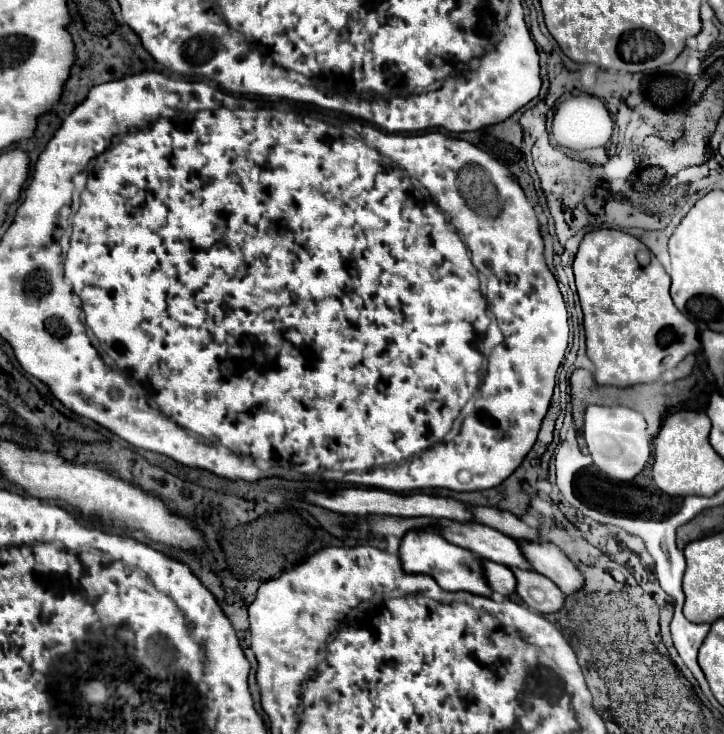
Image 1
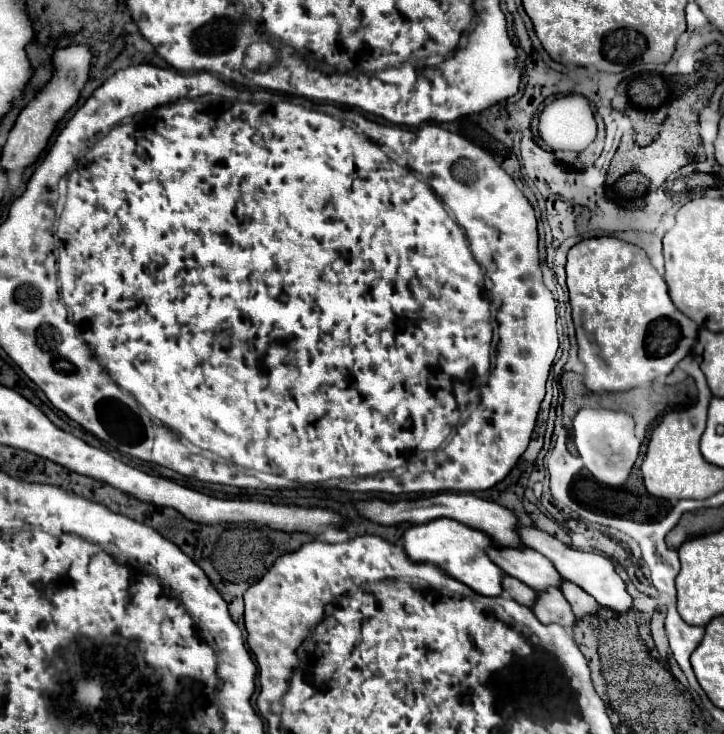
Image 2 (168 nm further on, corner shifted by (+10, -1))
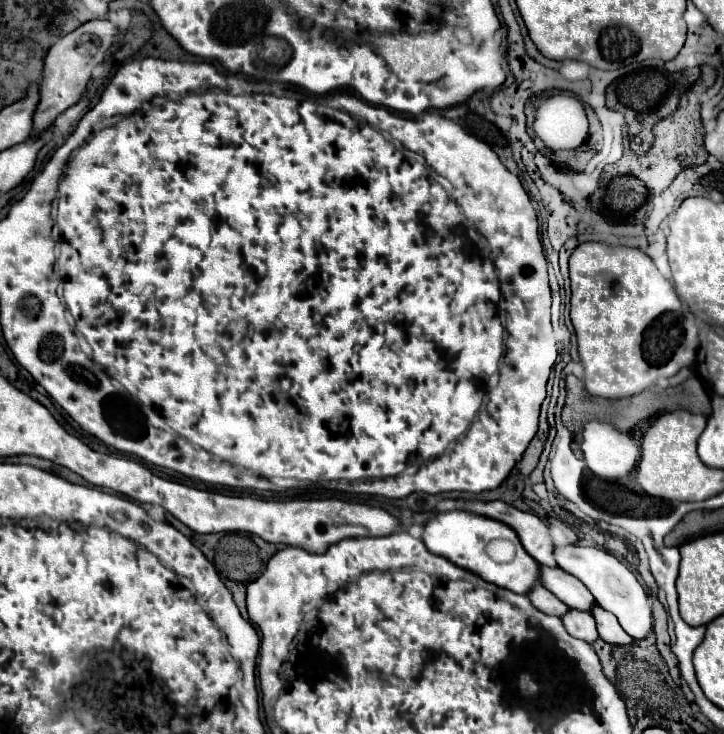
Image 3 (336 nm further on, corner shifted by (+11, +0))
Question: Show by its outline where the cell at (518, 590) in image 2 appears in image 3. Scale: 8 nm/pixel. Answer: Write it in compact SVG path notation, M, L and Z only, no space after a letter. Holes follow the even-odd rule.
M541 584L537 588L533 588L529 594L527 594L533 602L535 608L539 608L541 612L545 614L551 614L551 616L565 616L569 612L569 606L563 604L557 596L553 596L551 592L547 592L547 588L541 588Z

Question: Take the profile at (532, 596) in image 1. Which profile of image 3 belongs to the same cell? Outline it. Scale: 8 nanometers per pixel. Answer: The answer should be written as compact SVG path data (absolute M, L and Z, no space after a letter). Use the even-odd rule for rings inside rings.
M569 610L569 614L565 614L563 624L567 628L567 632L575 638L581 638L585 642L595 642L599 638L597 634L597 626L595 626L595 618L589 612L577 612L577 610Z

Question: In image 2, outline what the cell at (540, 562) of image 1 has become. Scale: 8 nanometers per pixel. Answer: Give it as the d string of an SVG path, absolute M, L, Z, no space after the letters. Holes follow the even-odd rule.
M562 579L560 581L560 591L562 595L566 597L566 601L570 603L572 611L576 617L582 617L582 615L592 615L598 611L598 603L594 601L594 597L590 597L582 587L578 587L576 583L568 581L568 579Z

